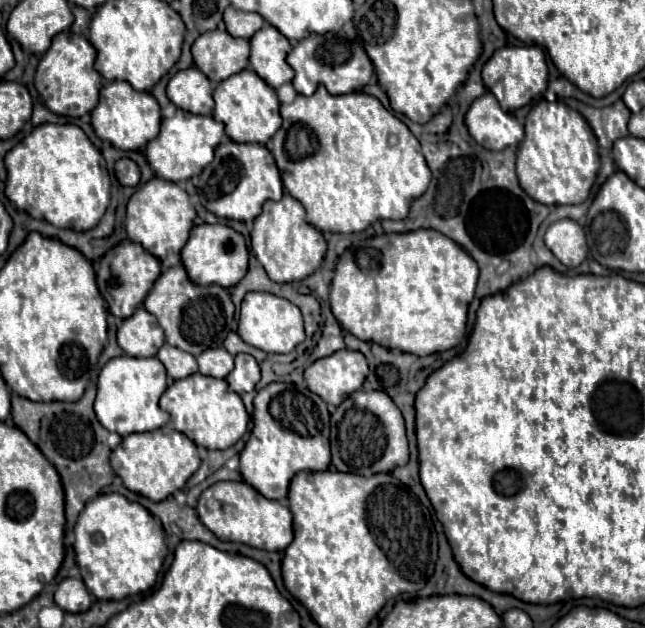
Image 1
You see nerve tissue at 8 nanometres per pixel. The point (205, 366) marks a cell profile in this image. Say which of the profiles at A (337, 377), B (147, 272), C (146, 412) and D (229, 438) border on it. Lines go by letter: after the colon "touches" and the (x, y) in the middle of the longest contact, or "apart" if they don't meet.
A: apart
B: apart
C: apart
D: touches (210, 376)

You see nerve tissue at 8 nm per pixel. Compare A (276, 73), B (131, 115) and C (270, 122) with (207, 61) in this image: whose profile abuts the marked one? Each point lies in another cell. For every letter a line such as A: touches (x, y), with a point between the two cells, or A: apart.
A: touches (249, 53)
B: apart
C: touches (232, 75)

